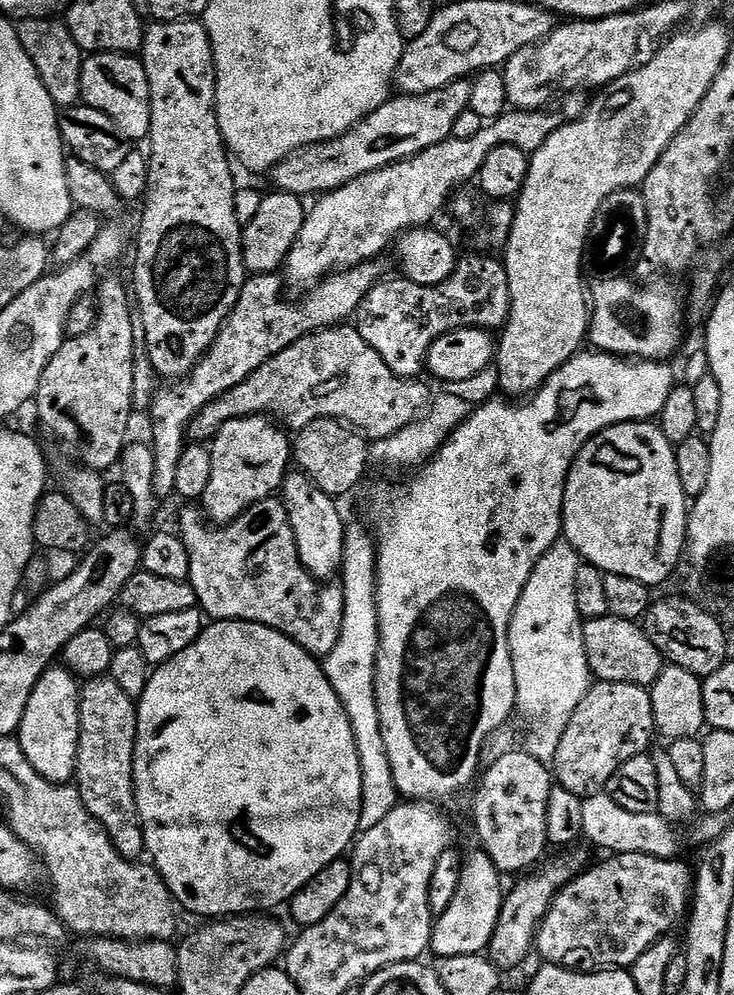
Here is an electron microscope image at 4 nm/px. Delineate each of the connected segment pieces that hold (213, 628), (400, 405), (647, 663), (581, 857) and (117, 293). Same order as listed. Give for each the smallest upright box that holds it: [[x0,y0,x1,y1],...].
[[132,620,362,918],[187,326,430,442],[584,615,666,689],[486,850,589,970],[34,276,134,470]]

